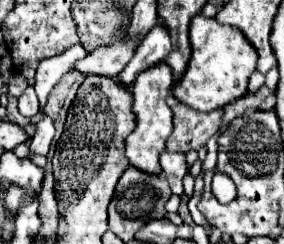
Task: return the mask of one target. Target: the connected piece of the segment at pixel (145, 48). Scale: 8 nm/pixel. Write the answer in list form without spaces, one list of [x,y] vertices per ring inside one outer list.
[[[158,24],[150,34],[148,40],[144,40],[144,44],[140,44],[140,48],[136,48],[136,54],[132,56],[132,60],[128,62],[128,66],[120,72],[118,80],[130,88],[136,82],[136,76],[152,66],[156,66],[158,62],[164,60],[164,56],[168,56],[172,44],[170,44],[170,36],[168,30]]]

